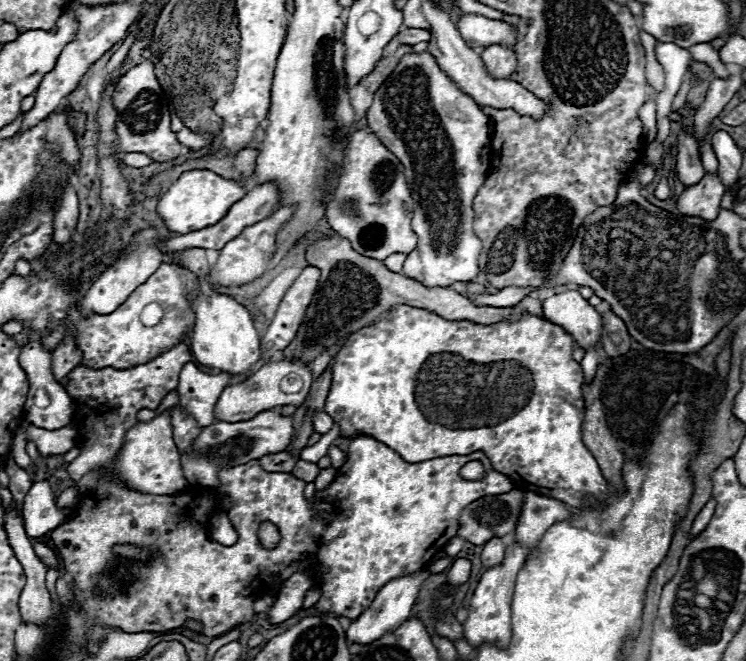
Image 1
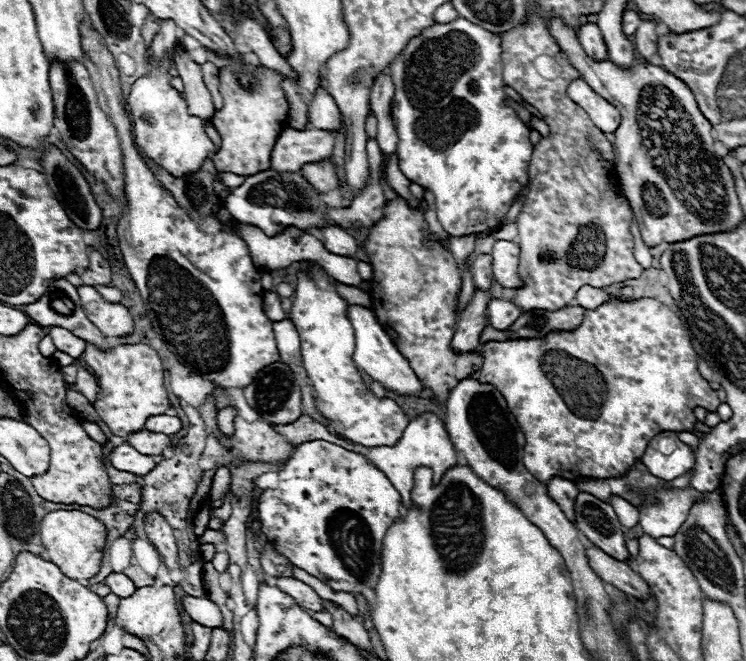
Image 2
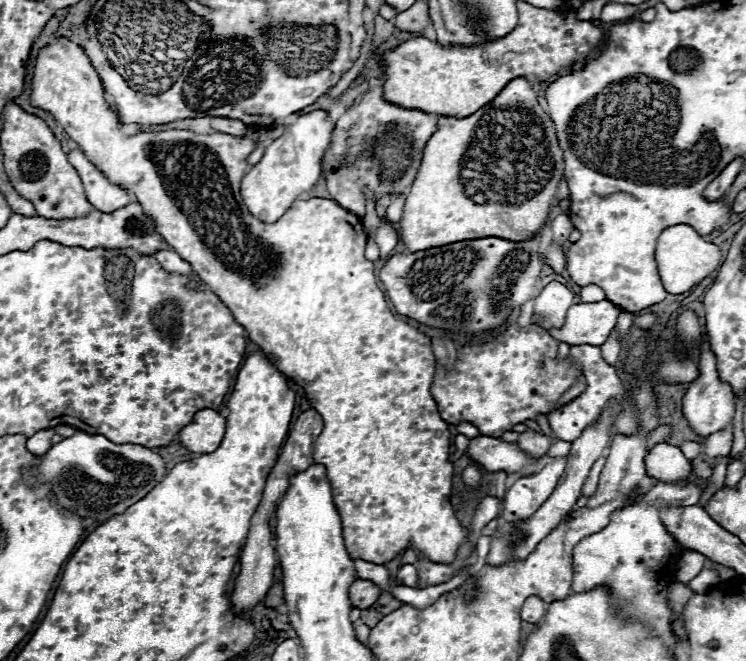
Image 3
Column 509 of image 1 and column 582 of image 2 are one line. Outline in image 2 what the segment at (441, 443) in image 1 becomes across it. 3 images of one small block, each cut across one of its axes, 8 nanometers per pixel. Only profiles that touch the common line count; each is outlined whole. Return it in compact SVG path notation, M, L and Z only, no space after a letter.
M640 298L640 300L610 300L600 304L596 310L586 310L584 314L584 322L576 328L576 330L560 330L560 332L550 332L544 338L520 338L520 340L508 340L498 344L498 348L494 348L494 360L498 362L498 366L486 366L486 362L482 364L480 372L478 372L478 382L480 384L492 384L492 386L500 386L500 394L504 396L508 410L512 412L512 416L516 418L526 444L524 444L524 466L528 472L532 472L532 476L536 476L538 480L550 480L554 476L562 476L562 478L574 478L568 474L576 474L576 476L594 476L594 478L608 478L608 476L620 476L624 474L634 460L640 460L640 456L644 454L644 448L648 446L648 442L660 434L660 432L694 432L694 424L696 424L696 416L694 416L694 408L702 406L706 410L716 410L720 406L720 400L716 396L716 392L710 388L710 384L700 376L698 372L698 354L692 348L688 330L684 328L682 320L678 314L674 314L670 308L666 308L664 304L660 304L654 298Z

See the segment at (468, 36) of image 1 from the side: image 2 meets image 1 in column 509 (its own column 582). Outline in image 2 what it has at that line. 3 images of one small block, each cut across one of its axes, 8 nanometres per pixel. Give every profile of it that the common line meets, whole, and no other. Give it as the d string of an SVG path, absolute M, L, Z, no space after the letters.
M582 24L580 26L580 32L578 32L578 40L584 48L584 52L600 62L600 60L606 60L608 54L606 54L606 44L604 44L604 38L602 38L602 32L596 24Z

